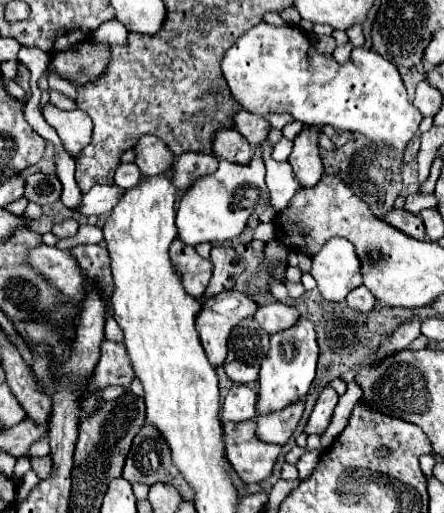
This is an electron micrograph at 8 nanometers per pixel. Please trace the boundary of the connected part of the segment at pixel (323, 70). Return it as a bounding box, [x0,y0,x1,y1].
[223,23,423,163]

